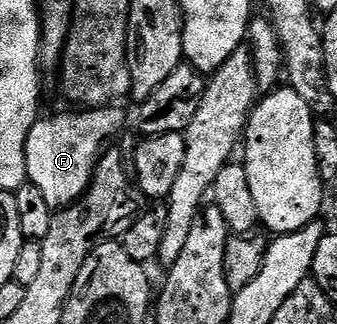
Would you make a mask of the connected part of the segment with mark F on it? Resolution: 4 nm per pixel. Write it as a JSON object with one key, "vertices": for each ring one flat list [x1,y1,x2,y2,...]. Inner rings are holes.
{"vertices":[[108,105,94,109,71,109,75,111,63,111,60,115,40,117,29,129,27,144,25,145,25,161,27,162,28,180,35,186,39,186,42,196,53,209,62,209,74,203,83,195,91,183,91,175,95,171,95,164,104,150,106,139,111,139,123,127,122,106]]}

